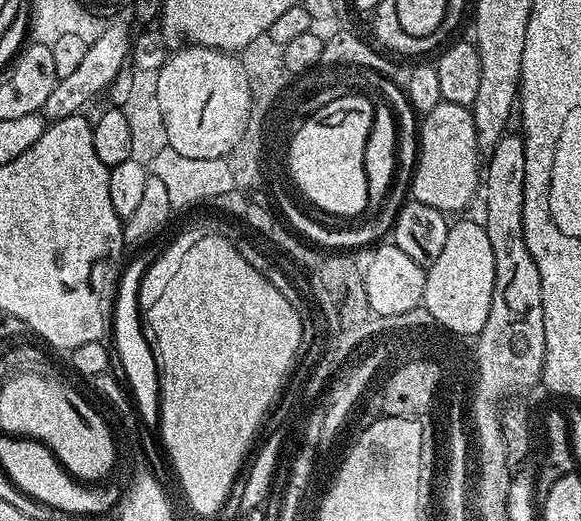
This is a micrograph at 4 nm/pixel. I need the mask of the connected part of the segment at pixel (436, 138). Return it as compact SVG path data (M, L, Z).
M440 101L436 108L425 111L418 127L418 163L414 166L414 177L410 179L409 193L413 201L428 204L443 212L462 210L480 190L480 162L478 166L478 137L471 107Z

